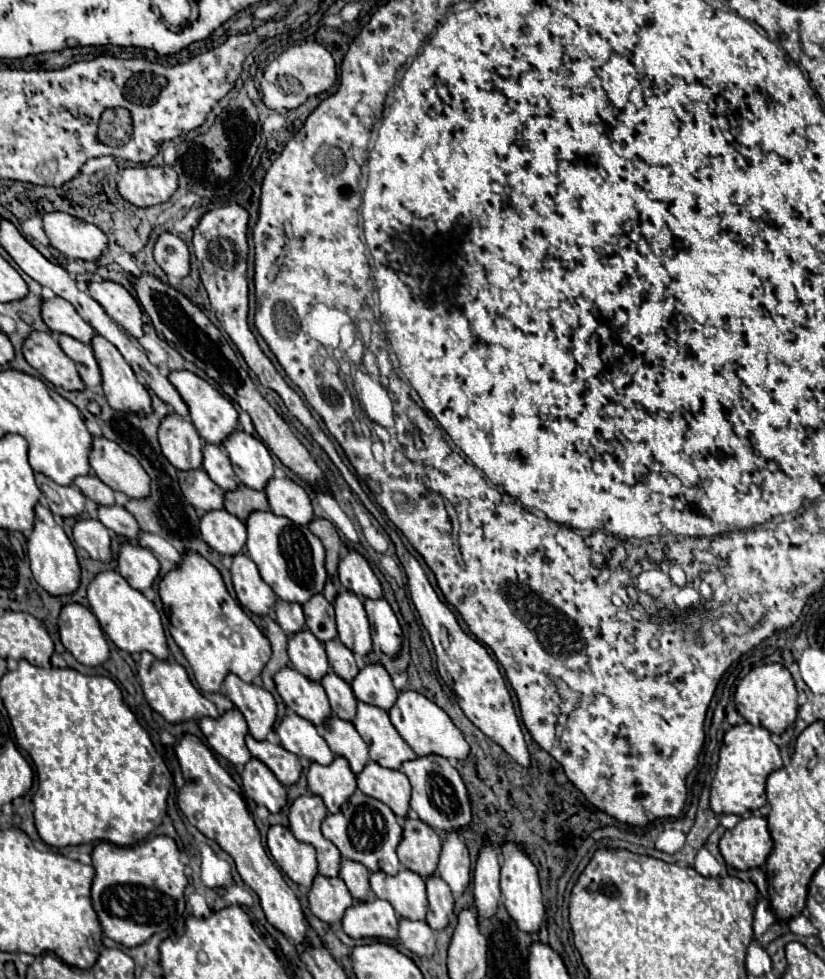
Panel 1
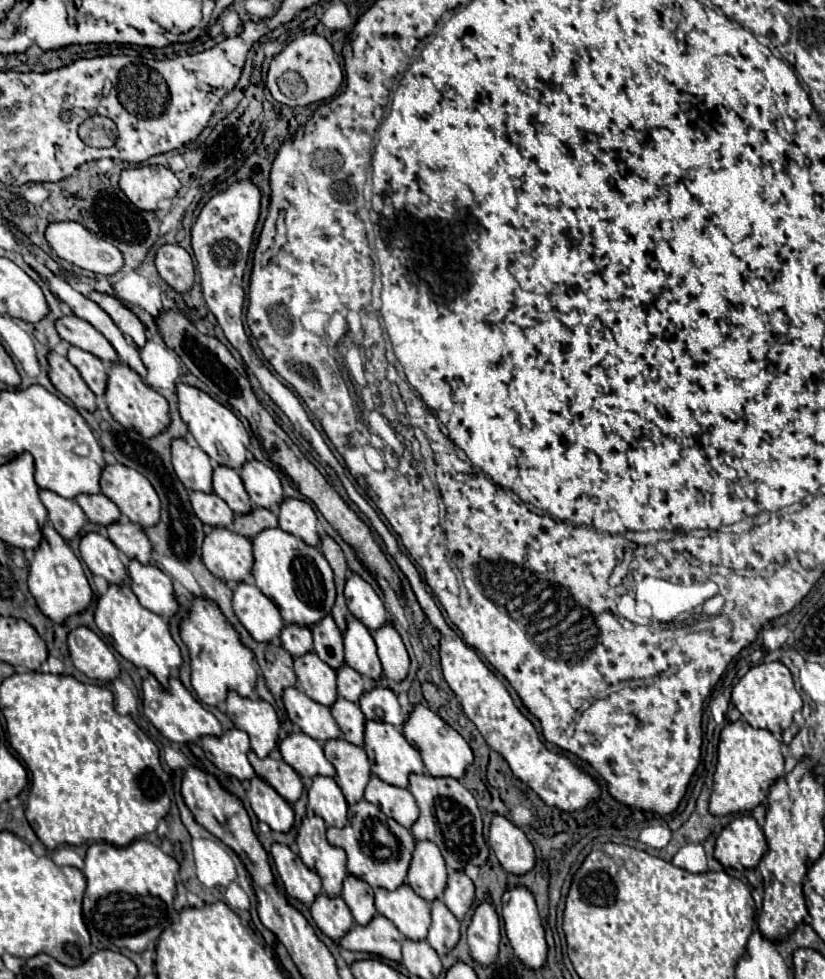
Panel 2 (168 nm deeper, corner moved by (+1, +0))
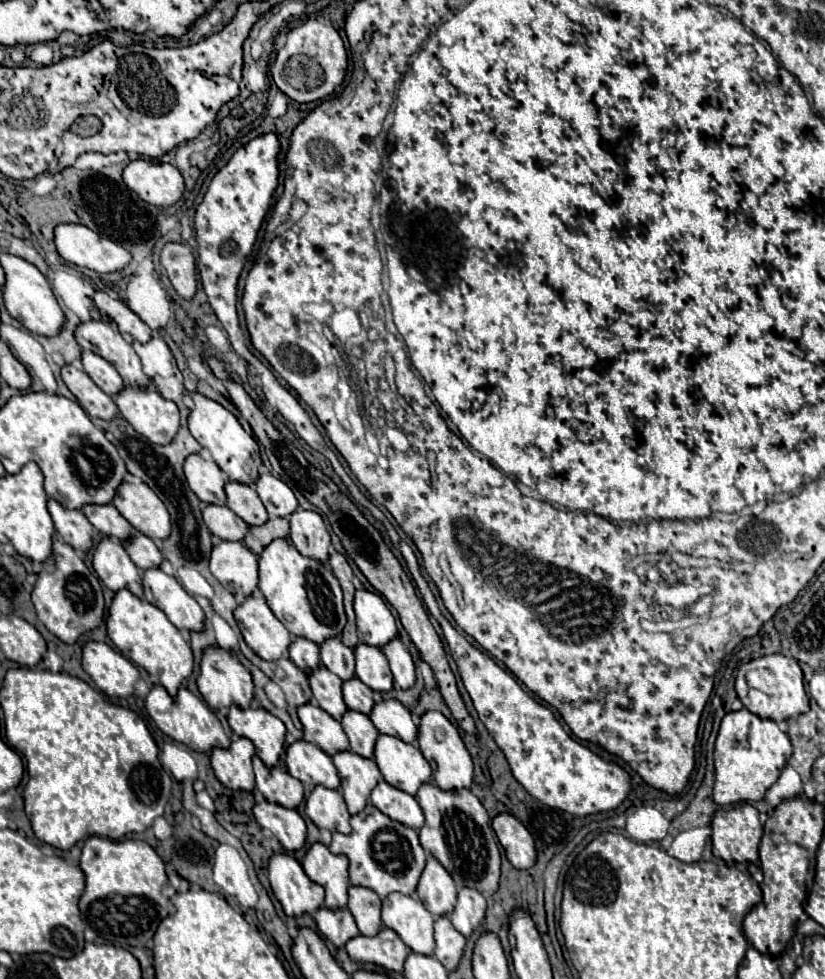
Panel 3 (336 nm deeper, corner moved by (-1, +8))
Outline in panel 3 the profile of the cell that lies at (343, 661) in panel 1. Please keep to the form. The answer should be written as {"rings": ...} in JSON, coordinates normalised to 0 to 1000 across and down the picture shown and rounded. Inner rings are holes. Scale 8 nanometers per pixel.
{"rings":[[[424,693],[415,699],[415,705],[417,705],[417,717],[424,725],[432,725],[432,727],[439,727],[439,729],[448,729],[451,723],[453,723],[453,713],[451,713],[451,705],[436,697],[434,693]]]}

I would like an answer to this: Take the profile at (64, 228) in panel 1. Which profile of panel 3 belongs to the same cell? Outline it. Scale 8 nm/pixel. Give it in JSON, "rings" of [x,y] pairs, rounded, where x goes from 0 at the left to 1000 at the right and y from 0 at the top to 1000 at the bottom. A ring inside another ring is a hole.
{"rings":[[[73,229],[68,233],[68,253],[80,268],[119,280],[145,278],[160,266],[158,257],[145,249],[119,241],[99,229]]]}

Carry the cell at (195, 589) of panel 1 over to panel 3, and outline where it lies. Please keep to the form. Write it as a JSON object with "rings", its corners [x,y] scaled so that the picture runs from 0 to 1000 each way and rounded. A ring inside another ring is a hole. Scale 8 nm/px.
{"rings":[[[267,660],[250,662],[245,676],[242,676],[242,691],[240,691],[240,705],[250,719],[259,725],[279,723],[281,719],[288,723],[301,723],[305,717],[305,691],[303,686],[286,674],[284,668],[269,664]]]}

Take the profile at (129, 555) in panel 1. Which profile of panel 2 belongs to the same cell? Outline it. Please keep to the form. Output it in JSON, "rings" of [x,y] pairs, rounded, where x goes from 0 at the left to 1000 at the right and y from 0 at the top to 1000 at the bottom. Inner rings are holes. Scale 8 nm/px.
{"rings":[[[158,572],[153,582],[158,590],[158,601],[175,621],[194,629],[208,629],[213,625],[216,617],[211,613],[208,592],[189,576]]]}

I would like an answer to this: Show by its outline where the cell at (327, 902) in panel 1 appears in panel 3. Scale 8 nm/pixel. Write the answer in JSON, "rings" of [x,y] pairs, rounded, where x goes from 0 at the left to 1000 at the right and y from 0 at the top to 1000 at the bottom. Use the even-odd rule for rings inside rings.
{"rings":[[[388,927],[381,934],[381,940],[385,944],[385,950],[407,966],[415,968],[424,958],[434,956],[434,946],[429,942],[429,936],[424,930],[398,930]]]}

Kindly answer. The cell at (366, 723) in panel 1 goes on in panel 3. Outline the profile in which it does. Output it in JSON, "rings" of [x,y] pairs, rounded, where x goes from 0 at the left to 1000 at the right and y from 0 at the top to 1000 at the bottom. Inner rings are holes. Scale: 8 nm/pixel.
{"rings":[[[461,750],[456,756],[456,780],[470,801],[504,813],[512,801],[521,799],[524,784],[502,760]]]}

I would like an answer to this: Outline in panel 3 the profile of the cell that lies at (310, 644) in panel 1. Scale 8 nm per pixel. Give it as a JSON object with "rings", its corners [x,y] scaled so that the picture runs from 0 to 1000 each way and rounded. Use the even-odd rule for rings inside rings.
{"rings":[[[388,680],[378,684],[373,693],[376,693],[376,703],[385,721],[395,729],[400,729],[405,735],[415,735],[422,723],[415,715],[415,697],[410,695],[410,691],[405,691],[400,684]]]}

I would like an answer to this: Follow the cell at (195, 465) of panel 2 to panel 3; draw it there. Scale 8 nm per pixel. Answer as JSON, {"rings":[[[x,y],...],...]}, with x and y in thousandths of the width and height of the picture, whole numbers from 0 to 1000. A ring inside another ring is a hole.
{"rings":[[[233,464],[223,472],[223,484],[242,513],[264,517],[274,515],[272,494],[276,486],[264,478],[264,474],[259,474],[259,470],[242,464]]]}

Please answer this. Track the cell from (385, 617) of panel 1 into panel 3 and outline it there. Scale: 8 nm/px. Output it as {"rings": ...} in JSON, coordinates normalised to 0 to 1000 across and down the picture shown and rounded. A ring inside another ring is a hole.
{"rings":[[[485,652],[470,656],[465,660],[465,668],[473,676],[473,684],[478,688],[478,697],[482,703],[495,705],[502,701],[504,697],[504,680],[499,676],[497,666],[490,662],[490,658],[485,656]]]}

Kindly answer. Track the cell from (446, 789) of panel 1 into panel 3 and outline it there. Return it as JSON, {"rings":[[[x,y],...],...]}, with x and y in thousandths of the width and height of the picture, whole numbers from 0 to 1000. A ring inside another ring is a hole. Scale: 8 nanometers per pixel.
{"rings":[[[514,801],[504,817],[516,834],[514,846],[507,848],[512,866],[541,887],[555,907],[565,905],[584,913],[599,913],[604,909],[608,874],[596,852],[594,834],[582,817],[570,807],[560,807],[560,811],[548,807],[538,809],[528,801]]]}

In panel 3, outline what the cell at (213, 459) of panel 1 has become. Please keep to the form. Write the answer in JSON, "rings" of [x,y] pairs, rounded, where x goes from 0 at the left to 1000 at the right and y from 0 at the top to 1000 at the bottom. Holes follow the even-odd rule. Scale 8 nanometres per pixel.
{"rings":[[[274,492],[274,517],[288,527],[293,529],[301,537],[313,537],[313,535],[322,535],[325,531],[325,523],[318,515],[318,511],[313,509],[310,501],[288,492]]]}

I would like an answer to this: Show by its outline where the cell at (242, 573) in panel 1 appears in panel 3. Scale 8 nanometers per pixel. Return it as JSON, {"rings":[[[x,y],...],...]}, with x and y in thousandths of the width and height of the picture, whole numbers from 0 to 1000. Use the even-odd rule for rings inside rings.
{"rings":[[[315,605],[301,609],[298,615],[286,621],[284,629],[298,658],[318,674],[339,674],[349,666],[354,650],[352,646],[347,646],[344,637],[330,627]]]}

